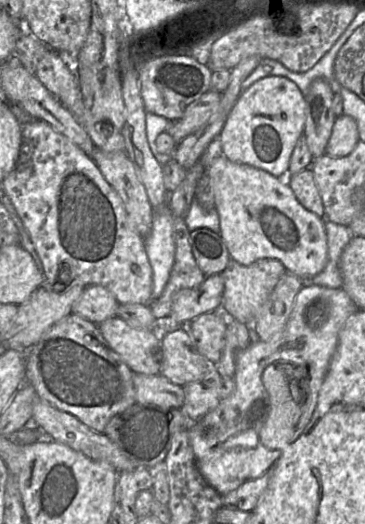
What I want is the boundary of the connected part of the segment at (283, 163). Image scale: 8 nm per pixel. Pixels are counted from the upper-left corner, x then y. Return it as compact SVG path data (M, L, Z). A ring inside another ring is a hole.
M264 77L241 92L229 113L218 136L222 155L286 180L291 154L304 133L305 118L305 98L298 86L285 77Z

